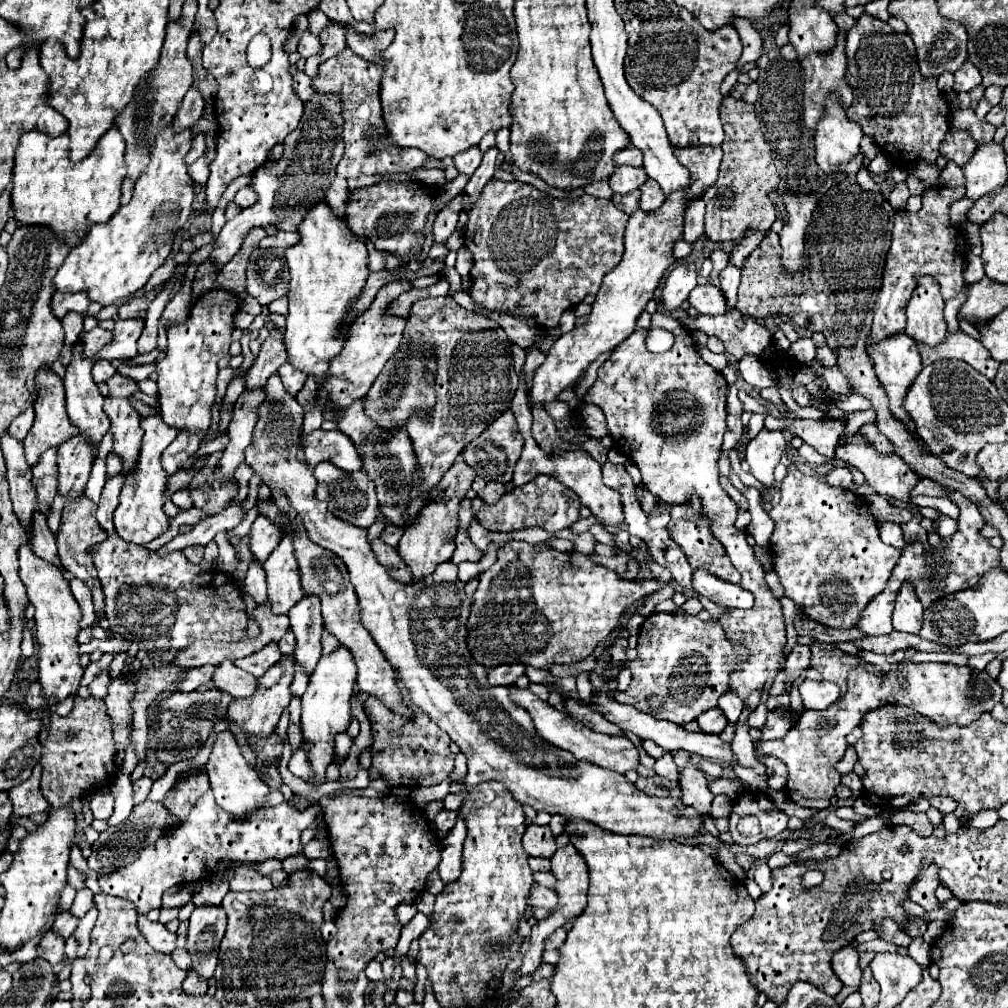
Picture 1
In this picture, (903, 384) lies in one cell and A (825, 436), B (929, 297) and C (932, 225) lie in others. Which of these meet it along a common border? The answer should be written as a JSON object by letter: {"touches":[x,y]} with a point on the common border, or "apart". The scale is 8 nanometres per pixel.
{"A":"apart","B":{"touches":[911,338]},"C":{"touches":[887,338]}}

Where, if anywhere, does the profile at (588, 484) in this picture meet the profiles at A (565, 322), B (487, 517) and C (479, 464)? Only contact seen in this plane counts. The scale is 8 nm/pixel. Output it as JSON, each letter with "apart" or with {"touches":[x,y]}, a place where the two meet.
{"A":"apart","B":{"touches":[557,480]},"C":{"touches":[516,462]}}

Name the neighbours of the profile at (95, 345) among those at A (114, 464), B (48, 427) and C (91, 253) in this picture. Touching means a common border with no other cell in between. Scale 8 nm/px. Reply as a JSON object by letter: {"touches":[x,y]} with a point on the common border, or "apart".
{"A":"apart","B":"apart","C":"apart"}

